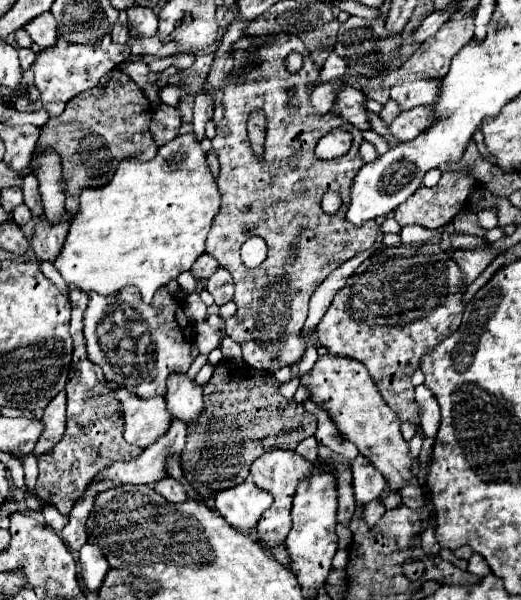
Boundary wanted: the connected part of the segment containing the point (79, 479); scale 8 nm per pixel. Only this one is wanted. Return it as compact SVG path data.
M71 326L71 336L75 342L73 366L69 372L67 392L67 428L63 438L53 446L51 452L39 458L39 476L35 484L35 494L45 502L59 508L61 514L69 514L75 500L81 496L89 480L103 468L117 460L133 460L141 448L131 446L123 438L123 420L117 398L111 394L101 368L87 360L83 326Z

